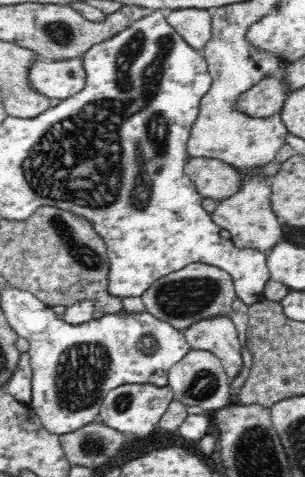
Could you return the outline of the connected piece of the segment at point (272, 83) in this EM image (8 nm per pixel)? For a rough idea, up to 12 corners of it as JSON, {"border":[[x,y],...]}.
{"border":[[281,72],[262,79],[236,99],[238,113],[252,119],[281,113]]}

